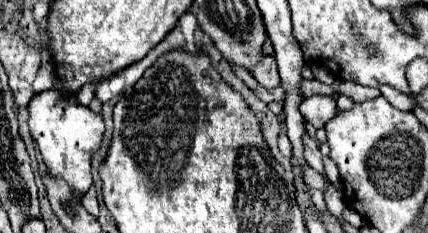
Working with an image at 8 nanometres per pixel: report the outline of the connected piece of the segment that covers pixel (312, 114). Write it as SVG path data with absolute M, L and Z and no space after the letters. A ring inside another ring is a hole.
M309 96L303 100L303 116L313 128L323 128L337 114L335 98L331 96Z

